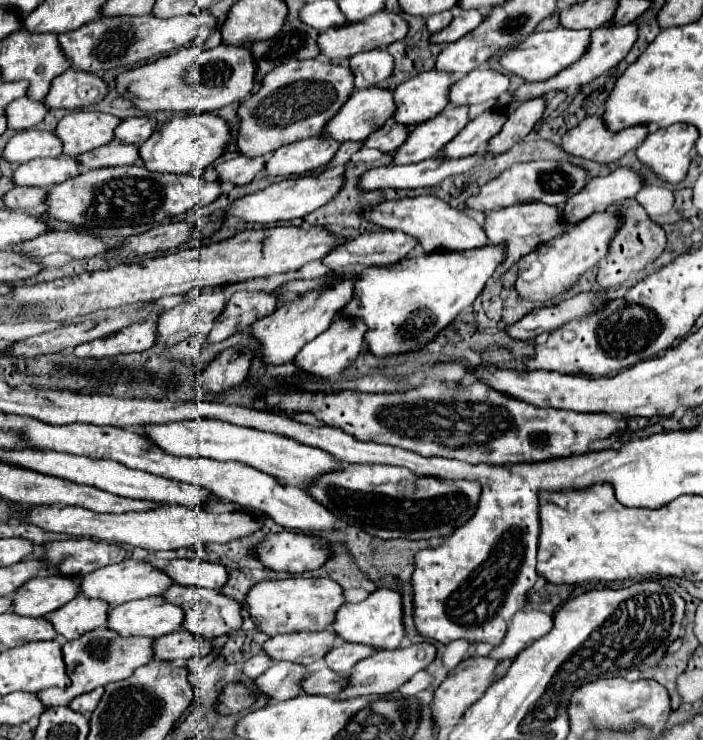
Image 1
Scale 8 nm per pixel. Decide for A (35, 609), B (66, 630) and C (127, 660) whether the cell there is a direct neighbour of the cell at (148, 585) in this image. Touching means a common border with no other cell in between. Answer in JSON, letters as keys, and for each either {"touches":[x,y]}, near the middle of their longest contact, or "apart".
{"A":{"touches":[80,584]},"B":{"touches":[96,598]},"C":"apart"}

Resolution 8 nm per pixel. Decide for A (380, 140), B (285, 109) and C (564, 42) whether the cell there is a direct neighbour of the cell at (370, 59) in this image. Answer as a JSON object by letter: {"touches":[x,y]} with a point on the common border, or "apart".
{"A":"apart","B":{"touches":[353,76]},"C":"apart"}

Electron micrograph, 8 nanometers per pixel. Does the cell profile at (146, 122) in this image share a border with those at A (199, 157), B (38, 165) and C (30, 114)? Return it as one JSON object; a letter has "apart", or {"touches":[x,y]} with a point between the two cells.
{"A":{"touches":[149,137]},"B":"apart","C":"apart"}

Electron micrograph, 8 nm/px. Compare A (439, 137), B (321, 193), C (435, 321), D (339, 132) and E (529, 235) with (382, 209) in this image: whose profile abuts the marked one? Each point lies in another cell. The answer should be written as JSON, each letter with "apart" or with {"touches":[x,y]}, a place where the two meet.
{"A":"apart","B":"apart","C":{"touches":[450,251]},"D":"apart","E":{"touches":[485,234]}}

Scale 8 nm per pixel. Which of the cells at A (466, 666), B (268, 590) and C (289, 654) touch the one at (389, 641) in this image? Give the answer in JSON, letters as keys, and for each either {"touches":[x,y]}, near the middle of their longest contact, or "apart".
{"A":"apart","B":{"touches":[336,614]},"C":{"touches":[336,634]}}

